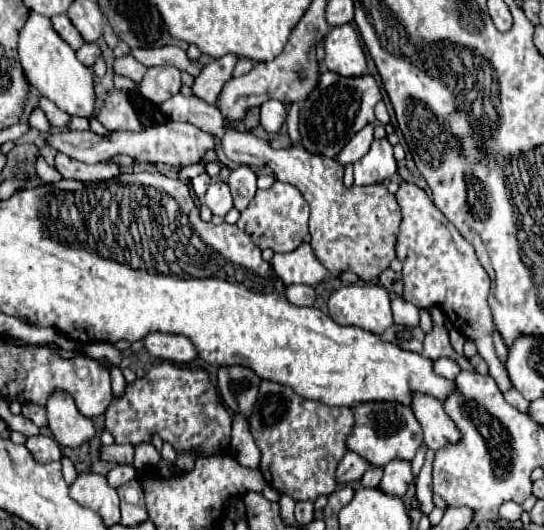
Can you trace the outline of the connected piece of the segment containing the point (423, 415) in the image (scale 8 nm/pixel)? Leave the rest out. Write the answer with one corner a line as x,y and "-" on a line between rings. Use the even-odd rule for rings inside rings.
423,393
411,395
411,409
415,417
419,419
425,435
425,445
433,451
445,447
447,443
459,441
461,433
451,421
451,417
445,413
439,399

